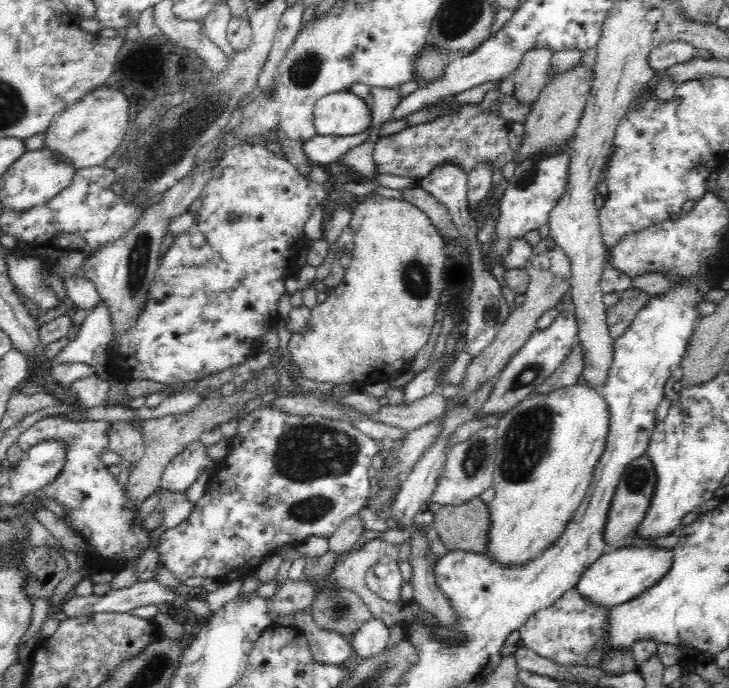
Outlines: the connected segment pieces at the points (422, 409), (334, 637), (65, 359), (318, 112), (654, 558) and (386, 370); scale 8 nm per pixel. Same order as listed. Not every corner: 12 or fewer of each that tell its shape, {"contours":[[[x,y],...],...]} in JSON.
{"contours":[[[440,391],[412,404],[383,403],[367,418],[410,432],[447,408]],[[310,613],[292,624],[307,638],[313,659],[339,665],[352,654],[337,632],[320,628]],[[100,298],[50,365],[82,362],[109,380],[112,316]],[[352,91],[316,101],[320,136],[354,136],[372,113]],[[609,549],[576,591],[600,607],[640,596],[672,566],[673,550]],[[406,200],[353,210],[352,260],[285,349],[182,388],[238,390],[290,353],[314,382],[389,382],[428,342],[444,237]]]}

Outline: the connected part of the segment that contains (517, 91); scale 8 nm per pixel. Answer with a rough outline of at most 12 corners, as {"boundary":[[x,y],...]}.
{"boundary":[[553,52],[525,53],[514,79],[520,105],[533,106],[548,83]]}

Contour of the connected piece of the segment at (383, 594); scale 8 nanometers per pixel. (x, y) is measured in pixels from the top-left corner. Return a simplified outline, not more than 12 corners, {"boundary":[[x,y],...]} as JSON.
{"boundary":[[382,556],[365,574],[386,602],[401,600],[405,581],[397,560]]}

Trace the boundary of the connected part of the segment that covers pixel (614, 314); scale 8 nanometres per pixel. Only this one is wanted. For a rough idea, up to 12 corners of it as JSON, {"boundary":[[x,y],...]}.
{"boundary":[[630,288],[605,312],[609,335],[622,336],[652,295]]}

